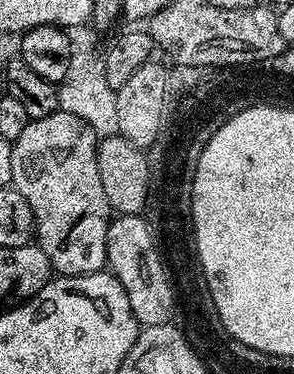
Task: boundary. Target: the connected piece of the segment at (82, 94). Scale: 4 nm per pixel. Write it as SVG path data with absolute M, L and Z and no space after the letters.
M85 23L69 28L68 34L70 36L70 64L64 81L57 84L58 110L72 113L72 117L80 117L80 121L92 125L92 129L99 137L117 135L116 91L104 78L102 59L94 56L99 36L93 26Z

